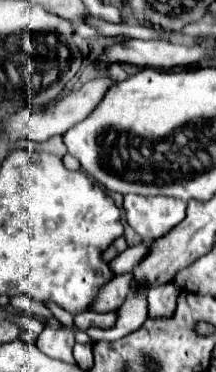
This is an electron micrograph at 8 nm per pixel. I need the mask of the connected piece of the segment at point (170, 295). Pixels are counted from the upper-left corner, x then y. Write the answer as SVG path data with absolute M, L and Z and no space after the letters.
M175 283L159 285L147 291L147 317L171 317L181 289Z

